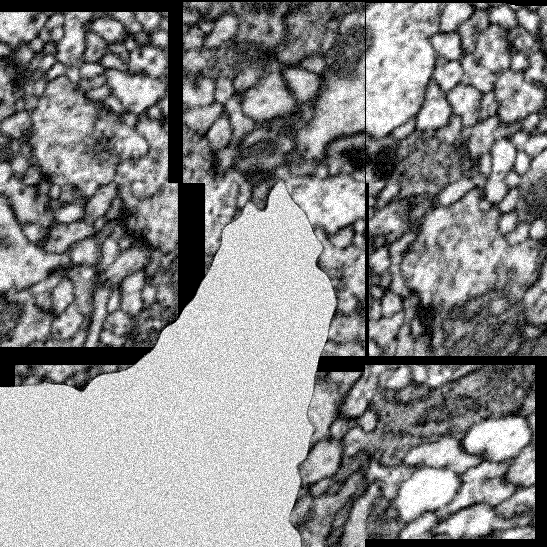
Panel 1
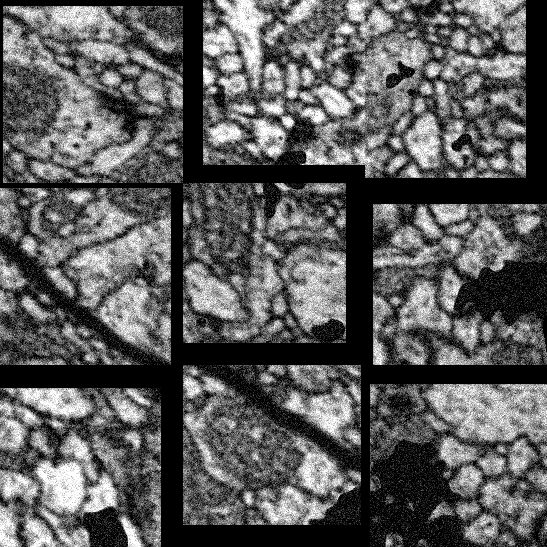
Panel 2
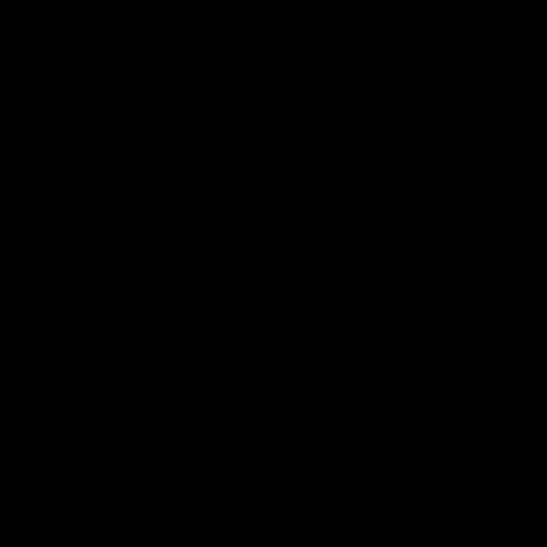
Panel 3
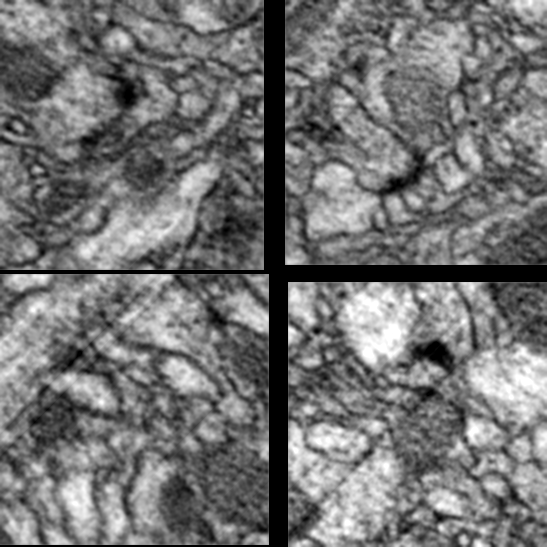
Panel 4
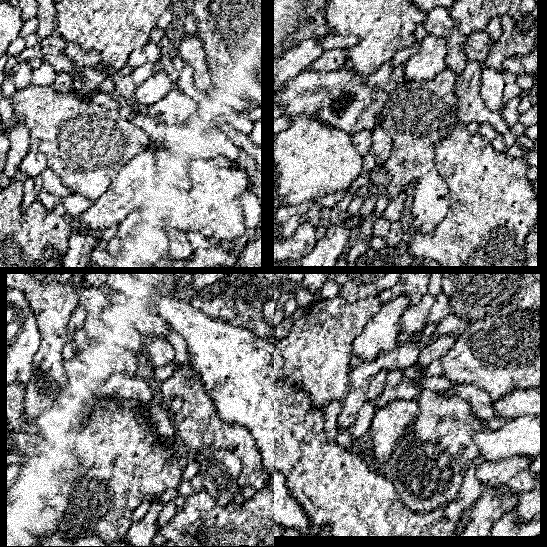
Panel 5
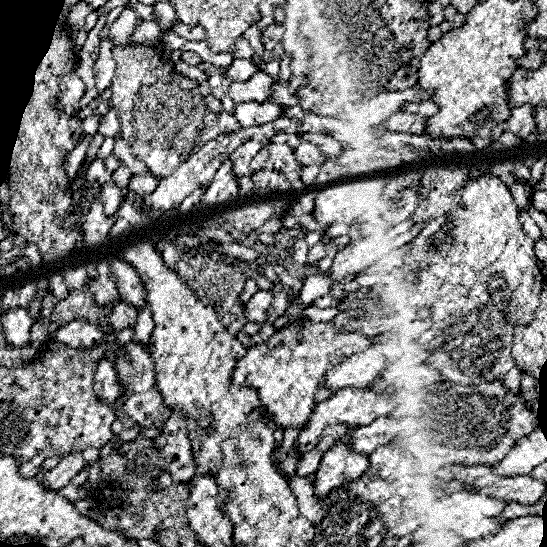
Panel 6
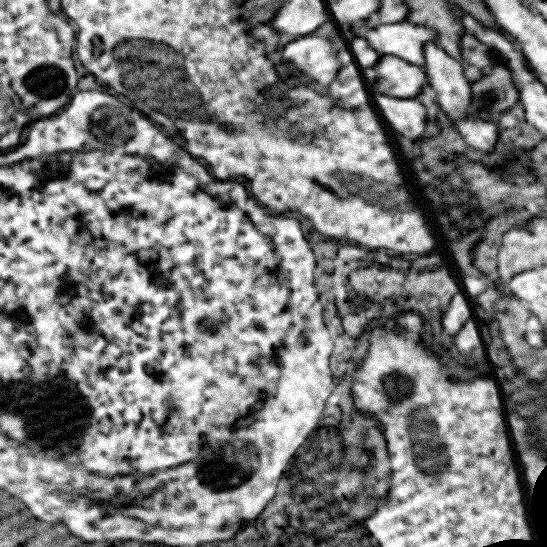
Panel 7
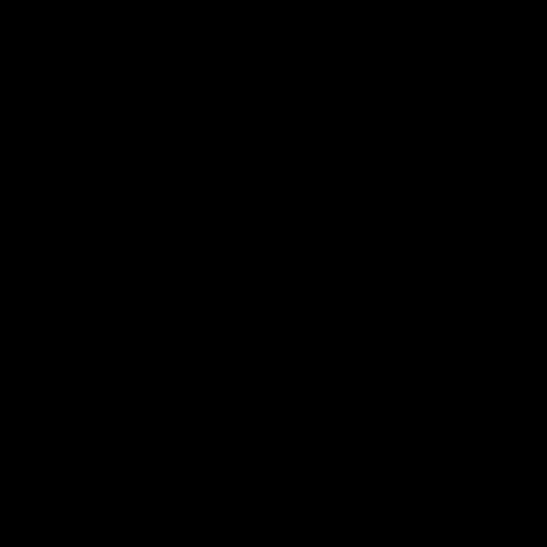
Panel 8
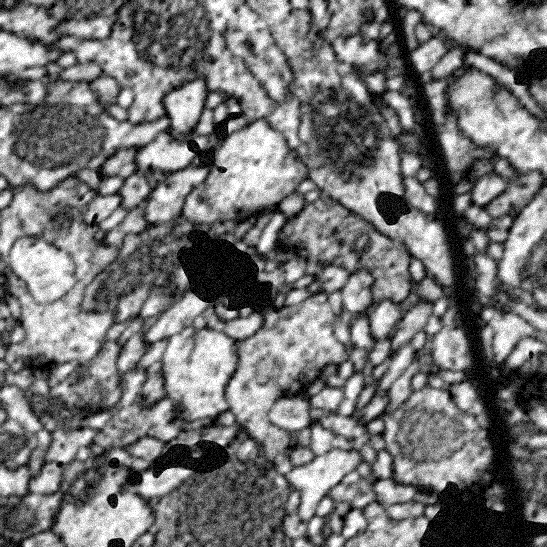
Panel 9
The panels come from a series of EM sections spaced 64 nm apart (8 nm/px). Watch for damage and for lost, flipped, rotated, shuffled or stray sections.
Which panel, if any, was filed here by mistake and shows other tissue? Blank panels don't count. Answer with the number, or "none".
7

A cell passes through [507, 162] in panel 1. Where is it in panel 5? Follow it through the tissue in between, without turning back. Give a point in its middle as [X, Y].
[493, 90]

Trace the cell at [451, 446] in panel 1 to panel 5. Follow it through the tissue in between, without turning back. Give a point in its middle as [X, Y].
[529, 401]

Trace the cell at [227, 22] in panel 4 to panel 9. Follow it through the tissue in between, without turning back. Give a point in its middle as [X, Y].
[542, 235]

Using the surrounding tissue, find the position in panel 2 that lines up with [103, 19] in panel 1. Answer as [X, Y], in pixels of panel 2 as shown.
[492, 89]

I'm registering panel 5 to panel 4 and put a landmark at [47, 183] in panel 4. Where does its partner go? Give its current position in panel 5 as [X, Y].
[199, 480]

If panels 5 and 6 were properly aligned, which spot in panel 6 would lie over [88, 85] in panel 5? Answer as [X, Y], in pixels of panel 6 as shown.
[180, 59]

